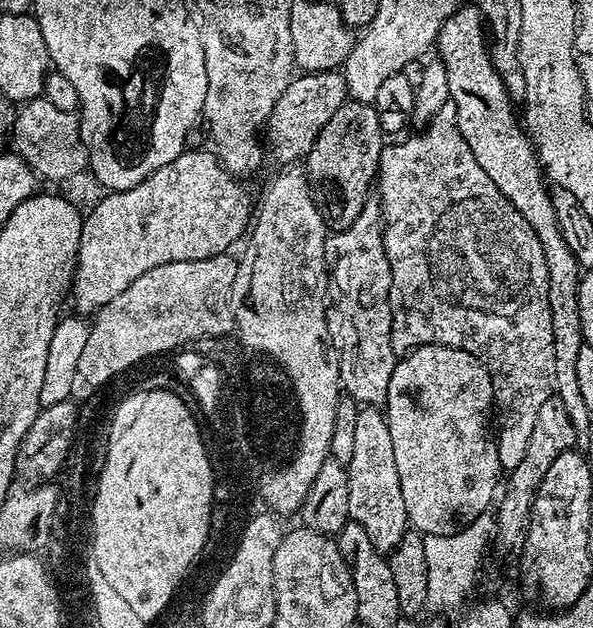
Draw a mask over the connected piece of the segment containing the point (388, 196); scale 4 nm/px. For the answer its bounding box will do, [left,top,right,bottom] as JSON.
[375,101,554,472]

